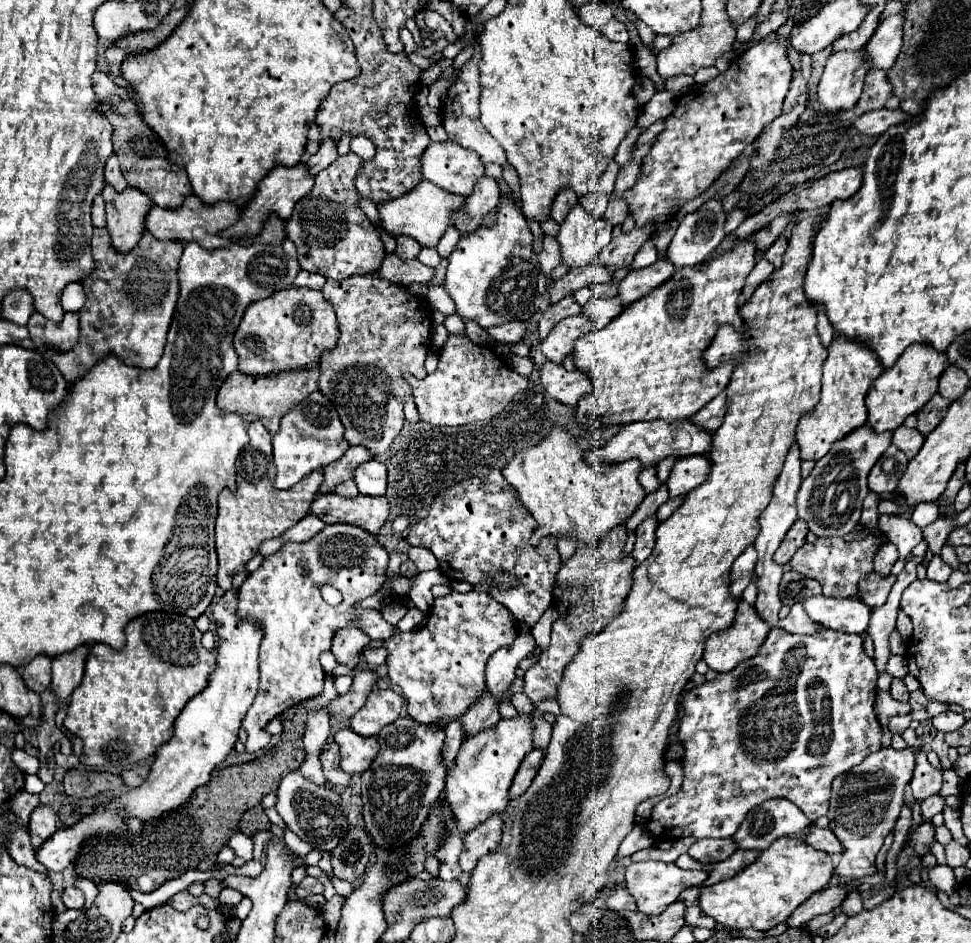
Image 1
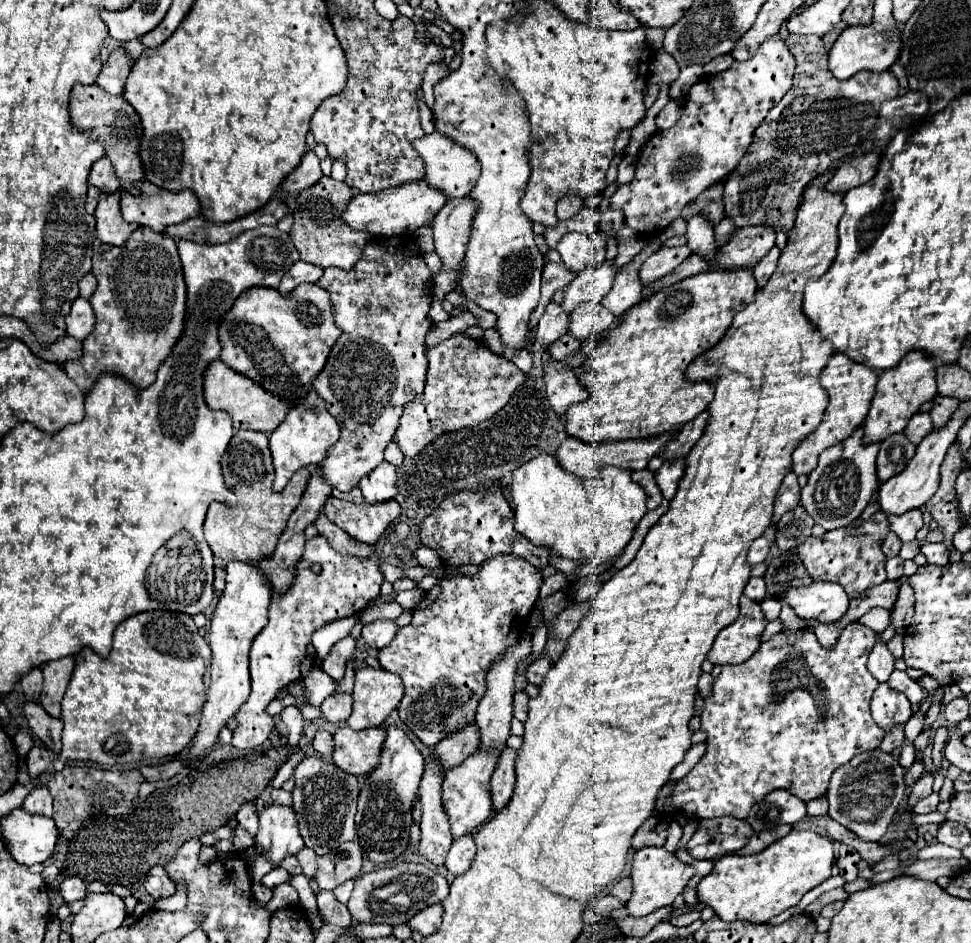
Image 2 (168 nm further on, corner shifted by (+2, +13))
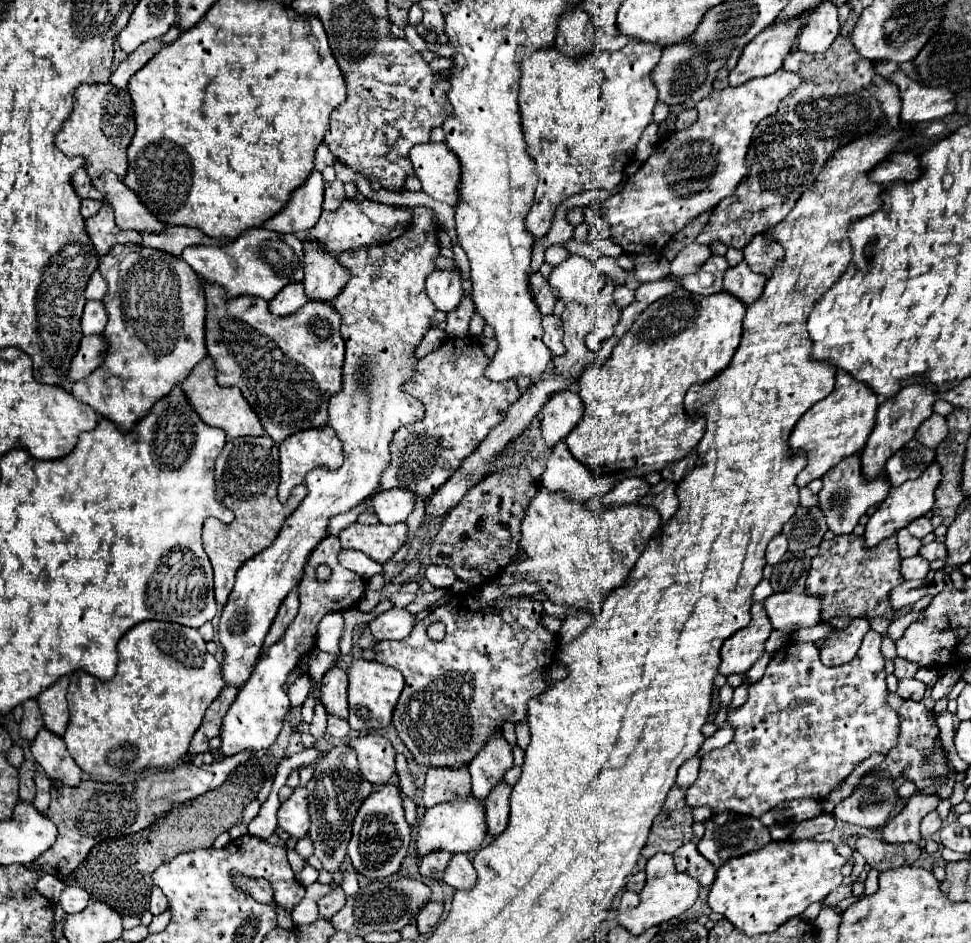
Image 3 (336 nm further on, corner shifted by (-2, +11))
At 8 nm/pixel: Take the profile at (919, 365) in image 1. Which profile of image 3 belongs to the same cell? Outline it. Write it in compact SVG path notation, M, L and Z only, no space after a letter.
M912 383L902 387L896 395L892 395L892 399L888 397L876 413L876 427L868 437L866 447L860 453L860 461L862 461L862 473L864 477L874 477L880 471L884 471L884 463L888 459L888 455L892 455L892 451L898 451L900 447L904 447L904 443L908 443L918 425L928 419L932 415L932 405L936 401L936 391L928 385L920 385L920 383Z

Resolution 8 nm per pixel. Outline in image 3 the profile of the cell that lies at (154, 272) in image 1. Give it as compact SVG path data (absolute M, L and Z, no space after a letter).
M116 245L108 255L100 257L98 271L108 283L108 293L102 301L108 313L108 325L102 333L102 337L108 341L108 349L102 365L86 379L76 381L70 393L78 401L88 403L102 417L120 425L120 431L128 431L138 419L142 419L142 415L146 415L148 407L152 407L156 399L168 395L168 391L176 383L182 383L192 367L208 355L204 341L206 299L194 269L188 267L188 263L184 263L180 257L168 255L160 249Z

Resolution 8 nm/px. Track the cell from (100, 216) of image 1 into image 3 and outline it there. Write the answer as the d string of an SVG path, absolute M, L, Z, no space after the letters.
M84 199L82 201L82 215L88 219L88 217L92 217L92 215L96 215L98 213L98 209L102 207L102 201L100 199Z

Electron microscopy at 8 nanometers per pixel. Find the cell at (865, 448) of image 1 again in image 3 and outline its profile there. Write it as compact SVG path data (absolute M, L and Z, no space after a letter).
M848 455L846 459L842 459L838 465L834 465L824 477L822 477L822 489L818 493L818 507L820 511L824 511L828 529L834 535L844 535L844 533L852 533L854 527L858 525L860 517L872 507L878 505L882 499L886 499L888 491L890 491L890 483L884 475L876 475L872 479L866 479L862 475L862 467L860 467L860 457L858 455Z

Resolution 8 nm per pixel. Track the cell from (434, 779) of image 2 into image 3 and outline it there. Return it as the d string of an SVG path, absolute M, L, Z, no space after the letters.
M432 851L428 857L424 855L424 859L420 863L420 873L426 875L426 877L440 879L442 877L442 871L444 871L444 867L446 867L446 863L448 863L450 857L452 855L448 855L446 851L436 851L436 853Z

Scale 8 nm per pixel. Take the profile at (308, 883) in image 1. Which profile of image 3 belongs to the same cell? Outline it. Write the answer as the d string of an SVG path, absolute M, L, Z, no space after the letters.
M336 871L332 875L332 891L328 895L324 895L320 901L318 901L318 909L320 909L320 917L332 917L336 915L344 903L346 903L346 893L342 891L342 879L344 879L344 873L342 871Z

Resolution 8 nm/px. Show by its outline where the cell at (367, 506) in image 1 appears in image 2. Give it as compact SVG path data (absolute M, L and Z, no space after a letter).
M328 497L322 513L342 531L346 531L354 541L376 545L388 527L402 515L402 507L396 501L378 505L354 505L336 497Z

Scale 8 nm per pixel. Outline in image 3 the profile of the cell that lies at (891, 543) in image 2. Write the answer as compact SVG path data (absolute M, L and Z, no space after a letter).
M900 529L898 531L898 551L900 551L900 557L906 559L906 557L914 557L918 555L920 551L920 541L912 535L908 535L906 529Z

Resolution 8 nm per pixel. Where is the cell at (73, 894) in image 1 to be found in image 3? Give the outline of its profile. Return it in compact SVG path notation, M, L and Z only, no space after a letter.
M66 887L60 895L60 905L66 913L80 913L90 901L90 893L80 887Z

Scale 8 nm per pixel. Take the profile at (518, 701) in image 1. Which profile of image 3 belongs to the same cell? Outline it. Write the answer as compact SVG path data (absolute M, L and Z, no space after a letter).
M518 721L516 723L516 735L518 735L518 745L524 749L528 745L528 739L530 739L530 729L528 729L528 721Z

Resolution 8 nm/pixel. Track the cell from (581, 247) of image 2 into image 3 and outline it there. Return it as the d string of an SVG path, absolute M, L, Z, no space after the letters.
M570 253L560 265L554 267L548 281L558 291L562 301L578 301L588 307L604 287L606 275L592 259Z

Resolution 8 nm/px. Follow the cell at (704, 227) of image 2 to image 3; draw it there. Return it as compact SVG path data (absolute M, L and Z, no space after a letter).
M712 255L702 267L700 271L682 277L682 287L692 291L692 293L700 293L700 295L712 295L718 293L722 289L722 277L724 271L728 269L728 263L724 257L720 255Z

